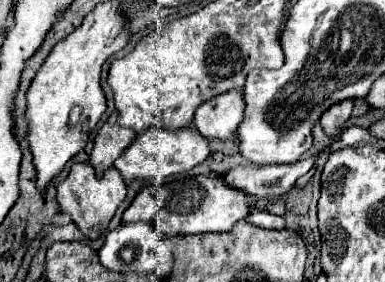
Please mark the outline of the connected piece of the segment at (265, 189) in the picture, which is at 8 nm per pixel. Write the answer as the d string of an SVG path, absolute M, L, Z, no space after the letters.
M324 148L315 156L298 160L294 164L270 164L270 166L238 166L226 172L226 182L256 198L278 198L286 194L300 176L304 176L316 160L327 151Z

